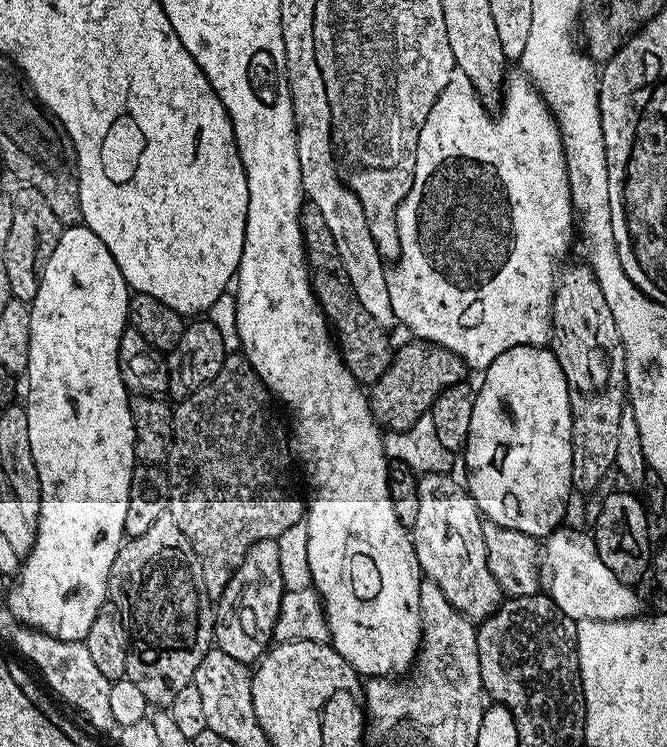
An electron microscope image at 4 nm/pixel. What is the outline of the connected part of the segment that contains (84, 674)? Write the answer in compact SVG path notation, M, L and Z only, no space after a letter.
M20 626L17 629L12 640L16 643L17 650L29 661L24 660L36 672L38 670L44 675L43 683L48 688L52 687L70 707L77 708L98 731L113 731L117 725L114 722L114 714L110 714L112 681L106 678L106 674L102 674L102 670L98 670L94 658L90 658L88 647L79 640L55 640L53 636L41 632L39 628Z

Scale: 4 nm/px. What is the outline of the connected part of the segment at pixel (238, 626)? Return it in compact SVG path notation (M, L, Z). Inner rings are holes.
M263 540L242 558L242 566L230 578L228 591L220 595L214 608L214 644L230 658L249 666L255 665L273 643L272 631L278 618L278 606L286 589L282 582L282 566L278 566L276 540Z

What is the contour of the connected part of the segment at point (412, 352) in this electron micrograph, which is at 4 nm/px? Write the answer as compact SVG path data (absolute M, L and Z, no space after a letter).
M409 339L409 344L395 349L392 364L381 374L379 380L370 388L370 410L376 416L377 425L389 428L389 433L409 430L414 422L423 415L431 413L432 403L440 393L445 392L452 384L461 383L465 379L466 365L454 353L437 344L430 344L427 340Z

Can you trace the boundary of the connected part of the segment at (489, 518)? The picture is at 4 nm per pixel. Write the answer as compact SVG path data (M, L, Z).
M514 346L498 354L498 358L494 358L494 362L490 362L490 366L483 369L482 376L484 376L484 381L481 382L480 388L475 389L476 401L474 402L474 415L470 417L468 442L462 449L464 464L468 467L467 490L476 503L477 510L487 523L518 530L527 536L547 538L565 523L564 511L568 508L568 495L573 495L574 492L572 487L572 415L570 414L566 374L562 374L562 366L558 366L558 358L552 352L551 347Z

